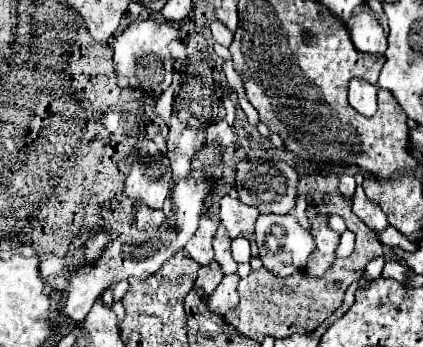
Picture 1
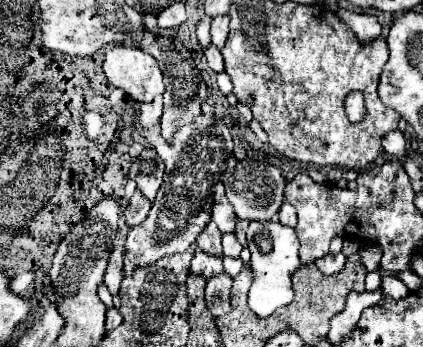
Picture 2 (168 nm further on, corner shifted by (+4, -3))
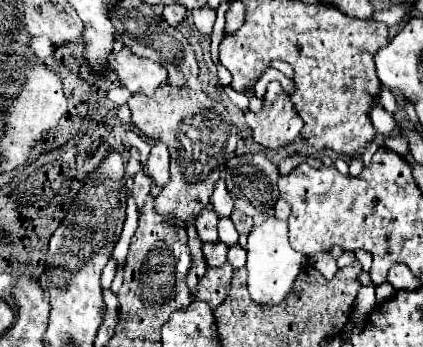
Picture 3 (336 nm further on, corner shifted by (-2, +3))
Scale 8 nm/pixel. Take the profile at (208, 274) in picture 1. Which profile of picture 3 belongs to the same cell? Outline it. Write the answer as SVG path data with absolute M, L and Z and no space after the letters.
M214 242L214 244L204 244L204 258L208 266L222 266L226 262L226 254L228 254L228 246L222 242Z

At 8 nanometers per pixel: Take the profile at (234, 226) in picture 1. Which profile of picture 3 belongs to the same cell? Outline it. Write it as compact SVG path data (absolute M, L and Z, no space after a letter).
M222 178L214 184L214 194L210 196L210 204L214 206L214 210L216 210L218 216L230 216L230 212L234 208L234 202L232 202L232 198L230 198L230 194L228 194L226 184L224 184Z

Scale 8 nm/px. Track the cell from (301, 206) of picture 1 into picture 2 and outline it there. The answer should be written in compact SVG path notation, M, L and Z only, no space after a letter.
M284 202L282 206L280 206L280 212L278 212L278 218L280 218L280 222L282 224L286 224L286 226L294 226L296 224L296 208L292 208L292 204L288 204L288 202Z

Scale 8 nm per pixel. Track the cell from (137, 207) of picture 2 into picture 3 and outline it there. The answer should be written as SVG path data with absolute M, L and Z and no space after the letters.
M140 170L140 172L132 178L132 198L136 200L138 206L142 206L142 202L144 202L146 196L150 194L150 188L152 188L150 178Z

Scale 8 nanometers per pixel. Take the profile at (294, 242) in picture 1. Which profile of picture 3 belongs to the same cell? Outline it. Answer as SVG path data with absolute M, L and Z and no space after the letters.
M268 216L264 224L254 226L248 234L248 292L254 302L258 304L276 304L286 298L290 292L290 286L294 286L294 280L298 272L306 266L306 256L298 254L290 242L288 242L288 224L284 220L278 220L274 216Z

